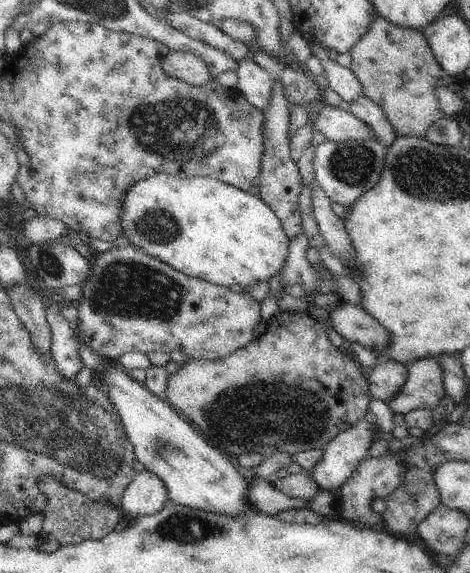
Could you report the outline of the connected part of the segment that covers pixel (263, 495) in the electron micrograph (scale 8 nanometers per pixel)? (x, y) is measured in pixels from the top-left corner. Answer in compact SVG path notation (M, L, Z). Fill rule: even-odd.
M260 476L246 479L248 484L247 501L251 504L251 512L277 516L286 510L301 510L308 508L310 500L293 498L277 490L272 480Z

